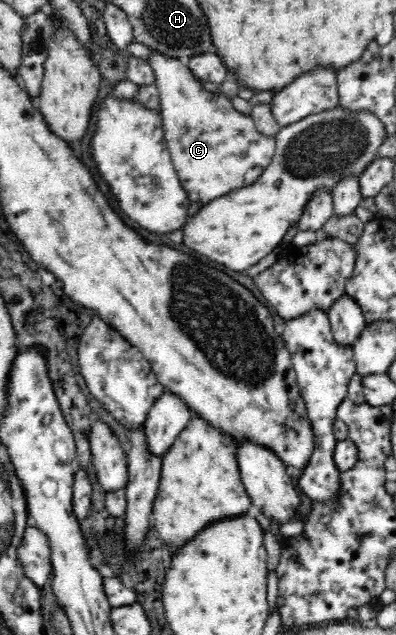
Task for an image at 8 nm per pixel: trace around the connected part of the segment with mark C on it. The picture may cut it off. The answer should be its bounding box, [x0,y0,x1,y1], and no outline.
[148,50,275,206]

